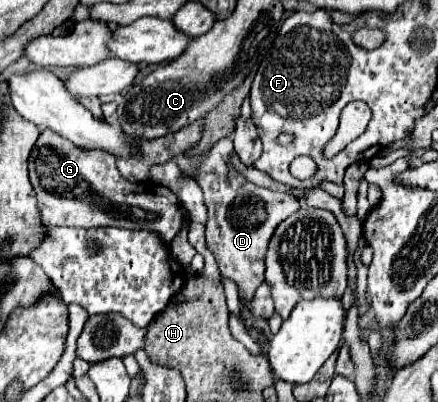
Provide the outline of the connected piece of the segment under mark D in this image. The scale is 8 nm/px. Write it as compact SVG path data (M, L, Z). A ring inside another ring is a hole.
M225 137L219 143L215 143L209 151L205 151L203 155L191 157L189 153L185 153L183 157L175 157L175 163L187 171L193 167L201 167L201 175L197 179L197 183L203 189L205 195L205 205L209 209L209 221L207 221L207 249L215 255L217 263L219 263L219 271L221 277L233 279L239 287L239 301L241 301L241 317L245 321L247 327L255 327L263 333L263 337L259 339L261 349L267 349L267 341L269 341L269 323L267 319L259 319L253 317L249 307L245 303L249 303L255 295L255 289L265 281L263 273L265 273L265 251L269 245L269 239L273 237L273 231L279 227L279 223L283 223L293 211L299 209L299 201L293 199L289 193L275 193L263 187L253 185L251 181L245 179L245 175L233 167L229 163L233 155L233 139Z

